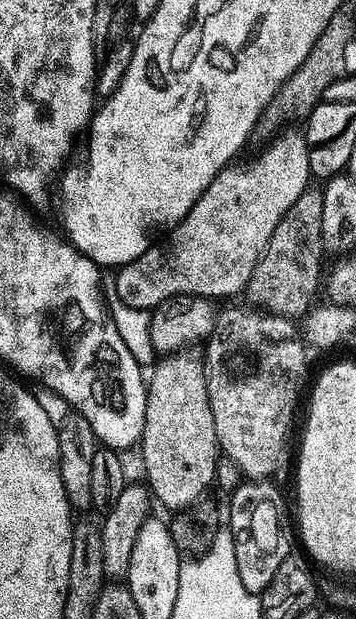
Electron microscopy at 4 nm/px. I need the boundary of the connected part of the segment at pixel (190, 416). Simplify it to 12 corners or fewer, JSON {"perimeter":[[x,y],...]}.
{"perimeter":[[204,360],[150,372],[146,486],[185,509],[221,458]]}

